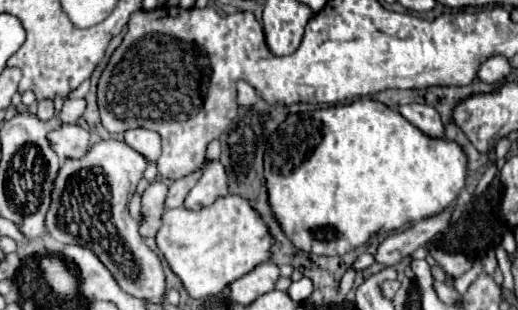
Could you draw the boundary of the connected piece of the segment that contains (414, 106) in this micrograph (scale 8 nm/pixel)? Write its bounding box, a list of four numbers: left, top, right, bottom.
[398,103,444,137]

